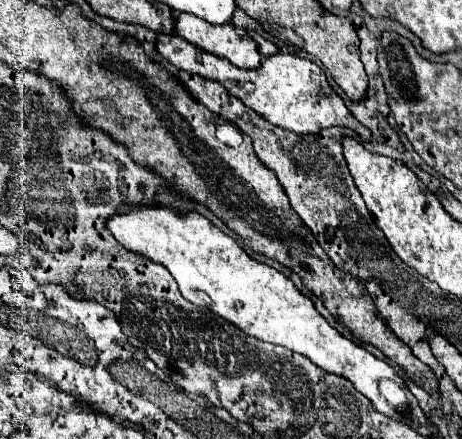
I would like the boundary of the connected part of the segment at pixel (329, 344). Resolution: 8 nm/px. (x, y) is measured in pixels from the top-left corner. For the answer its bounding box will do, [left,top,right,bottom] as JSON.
[107,206,411,422]

